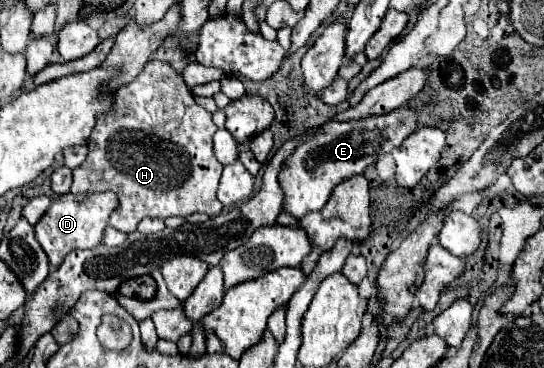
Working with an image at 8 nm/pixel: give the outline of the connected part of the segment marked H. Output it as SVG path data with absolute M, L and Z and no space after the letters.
M150 60L144 66L144 70L138 74L138 78L134 82L126 84L126 86L120 86L114 96L116 96L116 110L112 114L98 116L96 126L92 130L92 136L88 140L88 156L86 156L84 164L74 170L72 192L74 194L94 194L94 192L102 192L102 190L112 190L118 196L120 206L112 212L110 226L118 228L120 232L134 232L142 218L160 218L160 220L166 220L168 216L190 216L194 212L204 212L208 216L218 216L222 212L222 204L216 198L216 188L218 188L218 180L220 180L220 174L222 174L222 164L218 162L218 158L214 158L214 150L212 150L212 136L214 136L214 132L218 128L212 122L212 114L194 102L194 96L192 96L190 88L186 86L186 82L182 82L182 74L176 72L168 62Z

